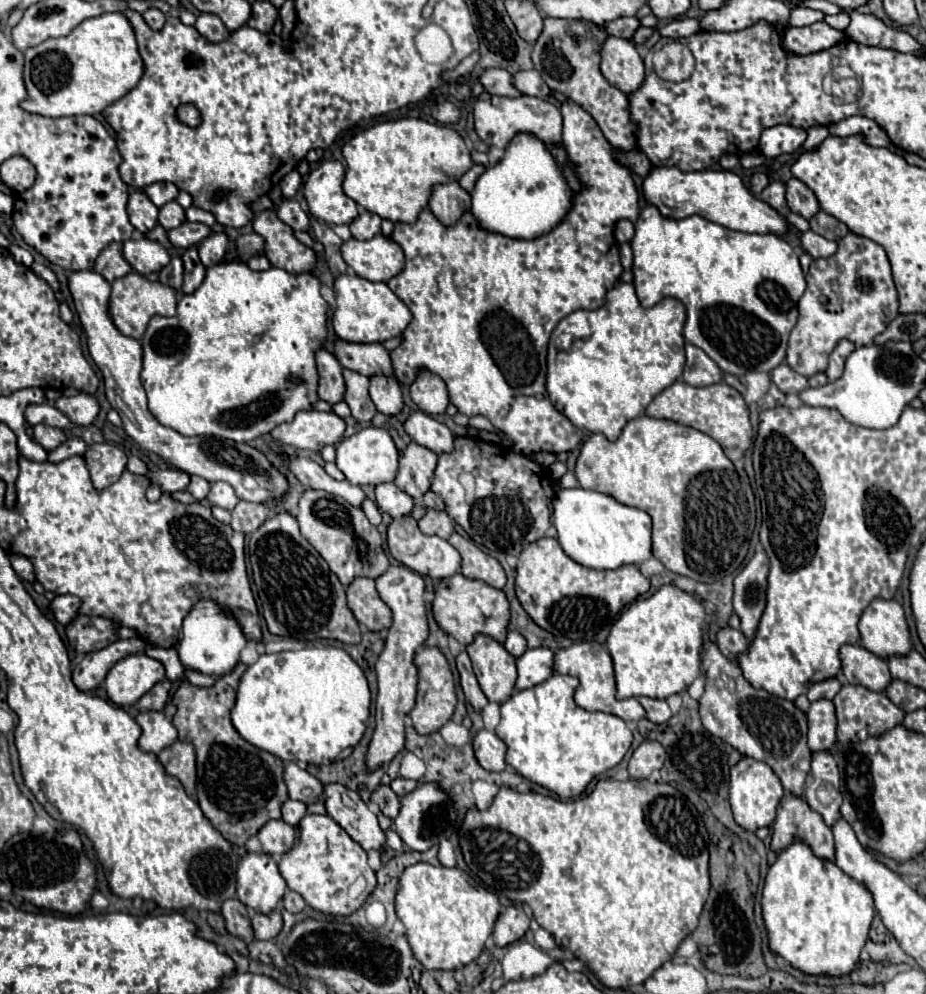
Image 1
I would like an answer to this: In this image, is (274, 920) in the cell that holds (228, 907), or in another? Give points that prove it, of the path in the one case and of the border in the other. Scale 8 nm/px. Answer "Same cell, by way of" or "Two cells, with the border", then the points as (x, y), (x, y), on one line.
Two cells, with the border (252, 912), (250, 916), (250, 922), (255, 941)

